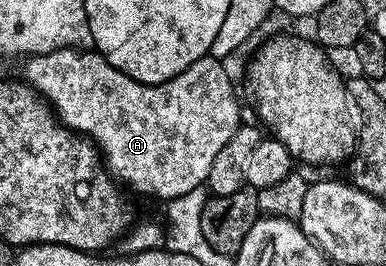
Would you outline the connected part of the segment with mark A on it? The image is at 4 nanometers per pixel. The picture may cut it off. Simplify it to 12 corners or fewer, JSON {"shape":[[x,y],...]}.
{"shape":[[93,49],[24,82],[162,201],[202,186],[243,123],[226,64],[135,81]]}

